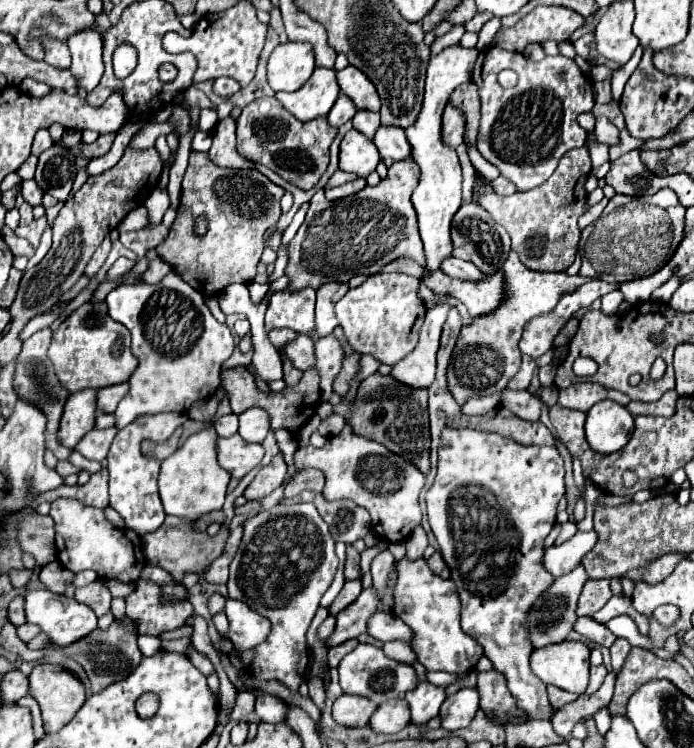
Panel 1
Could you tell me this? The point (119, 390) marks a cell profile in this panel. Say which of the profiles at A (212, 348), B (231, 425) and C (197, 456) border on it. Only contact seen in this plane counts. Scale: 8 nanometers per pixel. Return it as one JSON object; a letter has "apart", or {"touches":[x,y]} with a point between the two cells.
{"A":{"touches":[122,398]},"B":"apart","C":"apart"}

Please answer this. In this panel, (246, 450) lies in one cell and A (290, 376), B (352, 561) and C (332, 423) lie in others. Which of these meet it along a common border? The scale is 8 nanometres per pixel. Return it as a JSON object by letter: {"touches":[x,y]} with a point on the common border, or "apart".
{"A":"apart","B":"apart","C":"apart"}

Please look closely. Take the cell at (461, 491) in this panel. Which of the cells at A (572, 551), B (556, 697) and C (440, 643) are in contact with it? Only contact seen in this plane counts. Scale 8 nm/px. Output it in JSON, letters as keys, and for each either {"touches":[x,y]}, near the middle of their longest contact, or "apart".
{"A":{"touches":[544,565]},"B":{"touches":[548,700]},"C":{"touches":[460,620]}}

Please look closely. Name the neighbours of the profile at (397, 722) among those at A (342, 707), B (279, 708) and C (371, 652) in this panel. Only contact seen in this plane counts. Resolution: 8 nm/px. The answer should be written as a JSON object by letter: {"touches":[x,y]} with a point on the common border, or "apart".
{"A":{"touches":[372,714]},"B":"apart","C":{"touches":[391,699]}}

